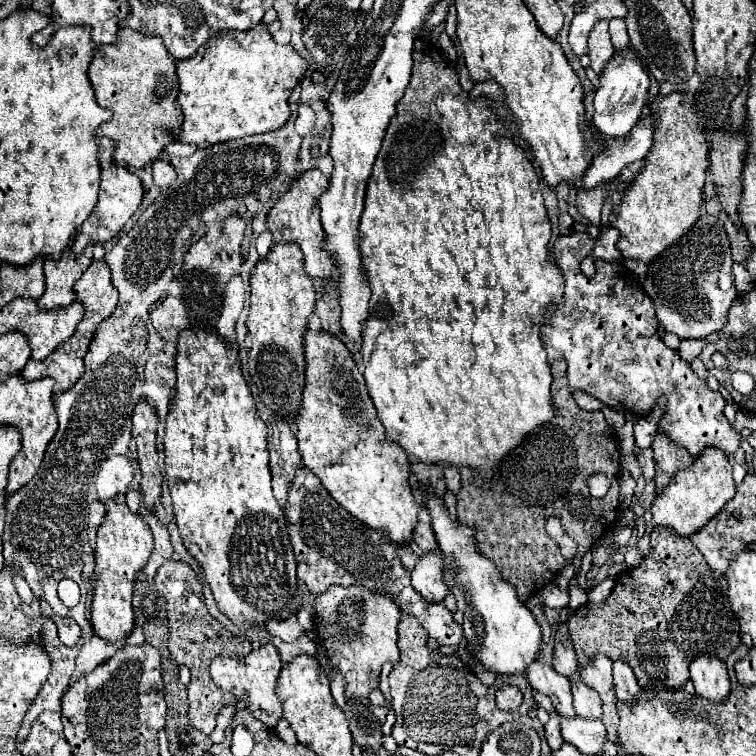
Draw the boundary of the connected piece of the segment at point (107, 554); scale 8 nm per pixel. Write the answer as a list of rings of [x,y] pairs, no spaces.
[[[118,494],[110,500],[104,500],[104,520],[98,526],[96,534],[96,568],[94,568],[94,590],[90,604],[90,622],[94,634],[108,640],[120,642],[134,628],[134,612],[132,612],[132,588],[138,572],[146,566],[150,552],[154,548],[152,532],[140,514],[128,510],[124,494]]]

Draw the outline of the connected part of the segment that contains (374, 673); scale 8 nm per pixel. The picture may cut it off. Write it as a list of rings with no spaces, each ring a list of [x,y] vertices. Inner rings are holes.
[[[330,586],[324,594],[316,596],[316,636],[326,648],[330,662],[340,668],[346,678],[346,698],[364,698],[380,684],[380,670],[384,662],[398,662],[396,626],[400,608],[390,596],[374,594],[362,586]]]

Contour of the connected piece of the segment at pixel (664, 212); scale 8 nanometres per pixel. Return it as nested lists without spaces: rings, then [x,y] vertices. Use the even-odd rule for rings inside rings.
[[[670,92],[666,96],[656,96],[650,104],[650,112],[654,116],[654,142],[650,152],[644,158],[642,170],[636,174],[634,182],[628,186],[628,190],[622,196],[622,202],[616,208],[612,208],[610,214],[610,226],[620,232],[620,240],[616,242],[616,248],[622,252],[624,258],[634,258],[642,262],[650,262],[652,256],[658,256],[662,248],[668,248],[668,244],[674,244],[694,220],[700,216],[702,206],[702,188],[706,180],[706,168],[708,168],[708,144],[702,132],[698,132],[698,116],[694,114],[692,106],[692,94],[688,92]]]

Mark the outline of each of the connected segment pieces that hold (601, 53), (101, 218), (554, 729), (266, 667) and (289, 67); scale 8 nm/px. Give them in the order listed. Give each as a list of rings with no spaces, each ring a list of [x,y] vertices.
[[[600,20],[594,24],[594,28],[590,30],[590,36],[588,36],[588,44],[590,44],[590,60],[592,60],[590,66],[598,74],[598,70],[606,68],[608,60],[616,52],[612,42],[610,42],[608,20]]]
[[[98,138],[100,194],[98,194],[96,208],[90,212],[90,216],[86,218],[86,222],[82,224],[82,230],[80,230],[90,244],[98,244],[98,242],[104,244],[104,242],[112,240],[122,230],[122,226],[130,220],[130,216],[136,212],[136,208],[142,202],[142,194],[144,194],[140,178],[136,174],[130,174],[126,168],[116,168],[116,164],[112,160],[112,152],[114,152],[114,140]]]
[[[550,710],[550,722],[544,726],[544,732],[546,732],[546,740],[548,740],[548,746],[550,750],[558,750],[562,746],[562,734],[560,734],[560,728],[558,728],[558,716],[554,716],[554,712]]]
[[[262,644],[260,648],[252,650],[248,656],[242,656],[242,658],[240,656],[214,658],[210,666],[210,674],[216,686],[220,686],[226,692],[232,692],[238,700],[244,700],[258,720],[274,728],[282,718],[282,704],[276,696],[276,680],[278,680],[280,668],[282,668],[282,662],[280,662],[278,650],[272,644]]]
[[[258,24],[246,32],[218,32],[218,36],[212,36],[202,48],[198,48],[198,52],[192,58],[176,62],[176,74],[180,80],[178,102],[182,106],[184,120],[174,140],[196,144],[198,148],[208,148],[218,142],[282,128],[290,118],[288,96],[294,90],[294,86],[302,80],[306,68],[306,60],[300,58],[292,46],[276,44],[264,24]]]

